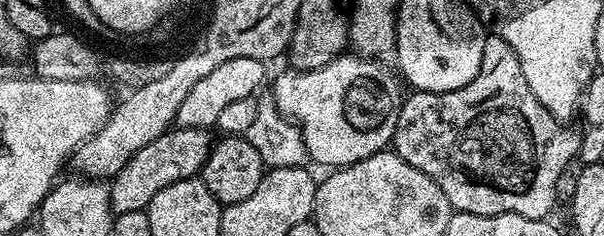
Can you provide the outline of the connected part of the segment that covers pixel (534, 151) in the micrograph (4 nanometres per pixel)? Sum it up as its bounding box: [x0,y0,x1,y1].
[392,34,581,219]

